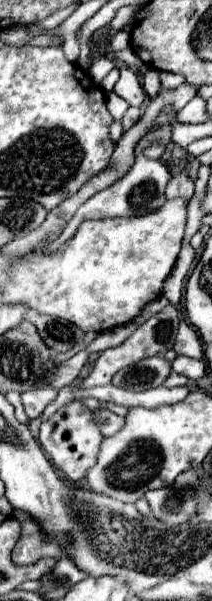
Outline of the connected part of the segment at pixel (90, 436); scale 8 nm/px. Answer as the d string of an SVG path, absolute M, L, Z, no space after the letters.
M70 401L60 407L50 419L40 425L40 445L50 459L50 463L72 483L78 483L86 477L88 469L96 465L96 457L102 445L102 433L94 421L94 411L90 411L82 401Z

